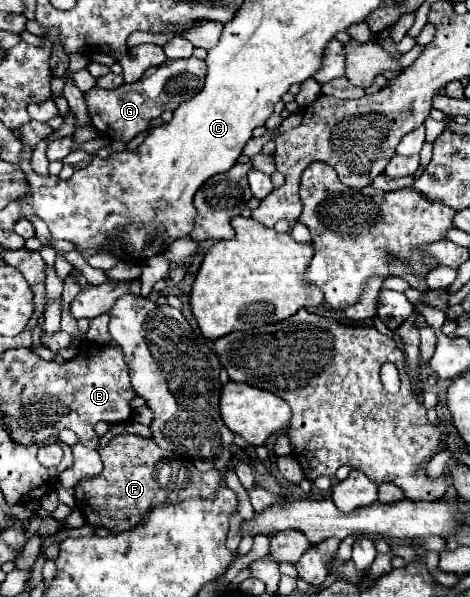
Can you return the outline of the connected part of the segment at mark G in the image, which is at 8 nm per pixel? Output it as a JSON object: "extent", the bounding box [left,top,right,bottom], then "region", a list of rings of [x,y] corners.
{"extent":[86,57,206,143],"region":[[[188,57],[188,59],[178,59],[178,61],[166,61],[164,65],[152,67],[142,75],[142,79],[132,83],[132,85],[122,85],[118,89],[106,91],[100,87],[90,89],[86,97],[88,105],[88,115],[92,119],[92,125],[100,129],[106,137],[112,141],[124,141],[130,143],[140,131],[148,129],[148,123],[156,117],[160,117],[166,109],[174,111],[180,103],[192,99],[204,85],[206,77],[206,65],[200,59]]]}

